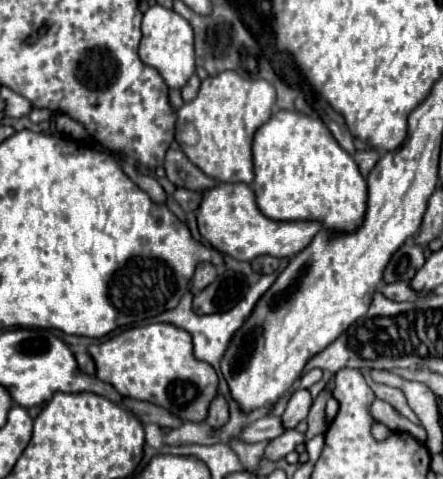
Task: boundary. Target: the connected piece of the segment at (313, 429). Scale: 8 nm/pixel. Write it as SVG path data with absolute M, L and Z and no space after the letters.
M326 387L316 399L314 399L314 403L312 403L312 407L310 407L310 413L308 413L308 431L306 431L306 441L310 441L312 437L316 437L316 435L324 435L324 431L326 431L326 419L324 419L324 405L326 405L326 401L332 397L332 393L330 393L330 389Z

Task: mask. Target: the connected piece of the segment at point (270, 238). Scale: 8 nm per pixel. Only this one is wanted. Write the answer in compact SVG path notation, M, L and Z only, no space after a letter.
M218 183L206 191L196 219L200 233L210 241L210 245L236 261L250 261L258 255L272 255L278 259L292 257L322 229L320 221L274 221L264 217L256 205L254 193L250 193L250 187L244 183Z

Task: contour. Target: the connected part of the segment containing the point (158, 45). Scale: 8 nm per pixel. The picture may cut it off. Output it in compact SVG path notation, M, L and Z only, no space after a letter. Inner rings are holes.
M162 5L150 7L142 19L140 59L154 67L168 87L184 87L184 83L194 75L194 33L190 23L172 9L164 9Z

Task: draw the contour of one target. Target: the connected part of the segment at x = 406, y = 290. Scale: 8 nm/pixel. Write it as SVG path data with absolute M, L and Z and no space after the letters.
M388 283L382 289L382 295L392 301L414 301L418 295L408 287L408 283Z

